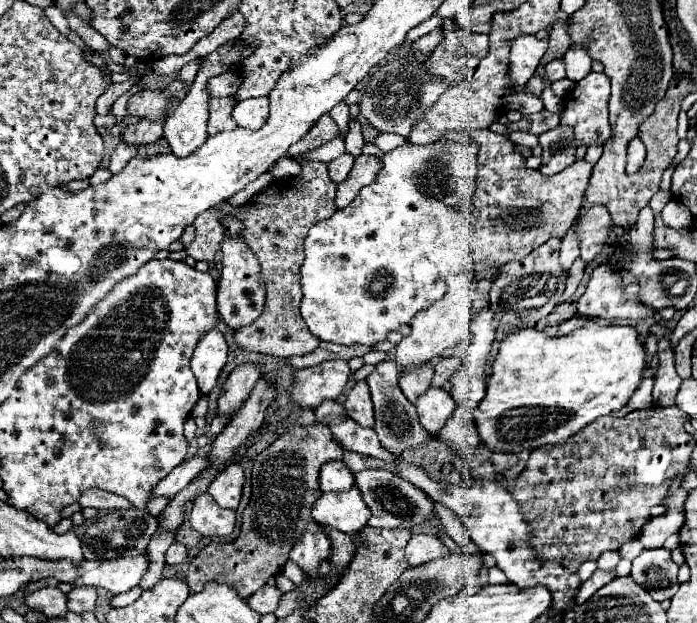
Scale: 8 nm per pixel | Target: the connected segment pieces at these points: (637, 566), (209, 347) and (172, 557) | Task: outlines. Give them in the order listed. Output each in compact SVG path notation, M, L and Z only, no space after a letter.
M653 548L643 550L632 561L631 578L643 586L659 602L673 598L679 588L677 580L679 566L671 560L671 550Z
M219 330L207 332L191 358L191 370L199 382L199 390L209 394L219 380L219 374L227 362L227 342Z
M173 542L173 544L169 546L167 554L165 554L165 560L167 560L167 564L181 564L181 562L187 558L187 554L189 554L189 548L187 548L185 544Z

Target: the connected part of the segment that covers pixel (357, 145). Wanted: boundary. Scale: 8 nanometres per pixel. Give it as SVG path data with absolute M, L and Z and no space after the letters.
M351 118L349 120L349 132L345 136L345 146L349 150L349 154L353 156L359 156L361 154L361 148L363 148L363 134L361 134L361 124L357 118Z

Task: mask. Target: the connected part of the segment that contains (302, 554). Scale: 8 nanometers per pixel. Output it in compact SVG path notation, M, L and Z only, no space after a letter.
M311 522L311 526L307 526L303 538L293 546L289 558L305 574L315 574L319 570L319 566L329 558L329 554L331 554L331 544L329 544L327 534L315 522Z

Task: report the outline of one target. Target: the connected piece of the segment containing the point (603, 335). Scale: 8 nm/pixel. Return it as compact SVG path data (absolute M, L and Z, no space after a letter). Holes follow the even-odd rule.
M589 318L585 326L573 330L567 336L545 336L543 332L525 328L517 334L509 334L493 362L493 374L487 384L485 398L473 412L479 438L493 452L519 454L523 448L535 450L545 444L559 444L567 436L585 428L599 416L607 416L621 410L631 394L639 388L647 370L645 344L635 326L613 326L599 324L599 318ZM519 408L533 408L537 412L519 412Z

